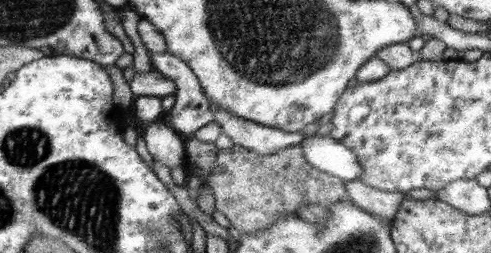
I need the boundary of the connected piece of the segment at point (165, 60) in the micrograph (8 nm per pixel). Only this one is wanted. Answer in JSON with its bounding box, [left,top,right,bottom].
[148,52,213,141]

